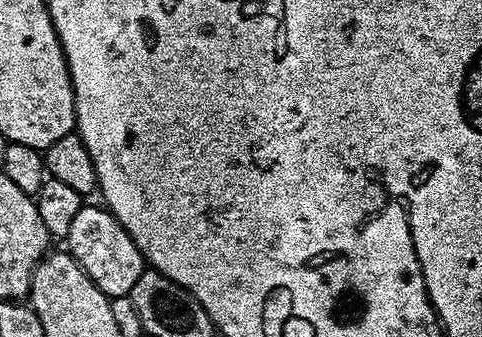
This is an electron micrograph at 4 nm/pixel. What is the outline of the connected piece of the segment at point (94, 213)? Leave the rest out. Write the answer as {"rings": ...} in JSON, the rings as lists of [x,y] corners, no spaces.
{"rings":[[[81,206],[70,226],[66,248],[80,263],[82,270],[86,270],[94,286],[98,286],[98,290],[102,290],[109,298],[129,295],[134,282],[138,282],[146,267],[144,256],[136,243],[128,237],[118,218],[114,218],[114,214],[103,206]]]}

